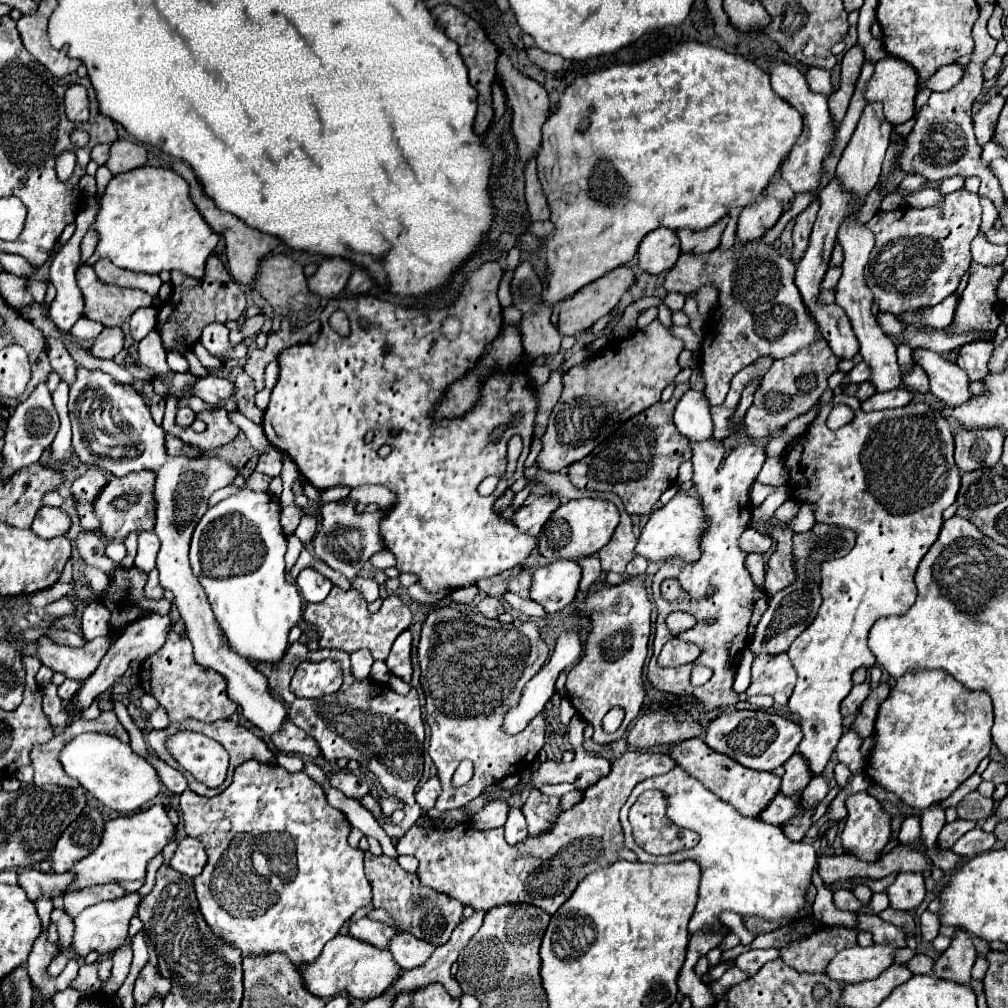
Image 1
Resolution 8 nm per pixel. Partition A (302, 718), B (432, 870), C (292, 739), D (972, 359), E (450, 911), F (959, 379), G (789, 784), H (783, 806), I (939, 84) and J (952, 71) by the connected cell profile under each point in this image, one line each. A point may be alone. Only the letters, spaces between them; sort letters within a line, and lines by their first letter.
A
B
C
D
E
F
G
H
I J

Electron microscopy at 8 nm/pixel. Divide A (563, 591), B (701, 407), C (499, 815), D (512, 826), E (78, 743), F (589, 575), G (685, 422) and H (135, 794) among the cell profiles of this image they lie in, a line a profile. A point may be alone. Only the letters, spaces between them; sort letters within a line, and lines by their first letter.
A
B G
C
D
E H
F

